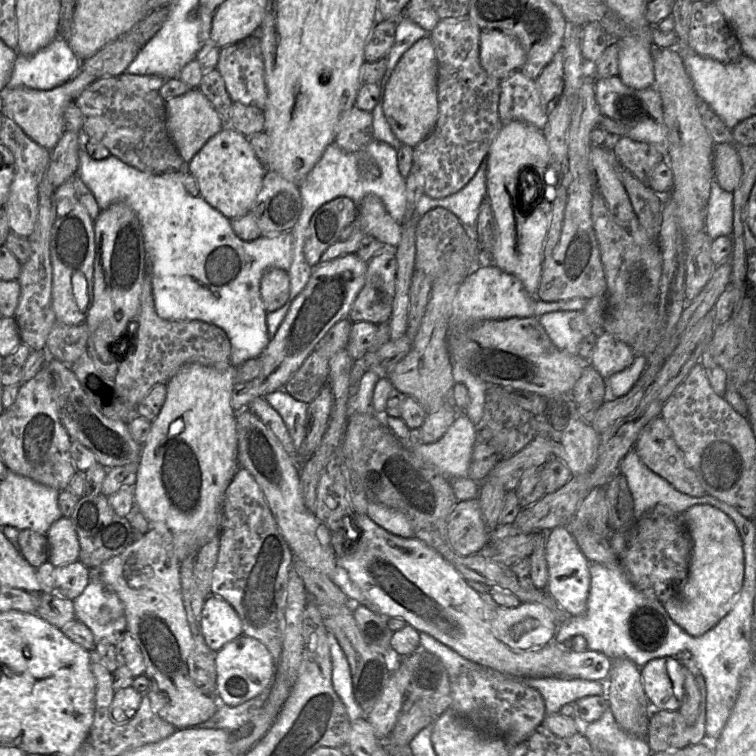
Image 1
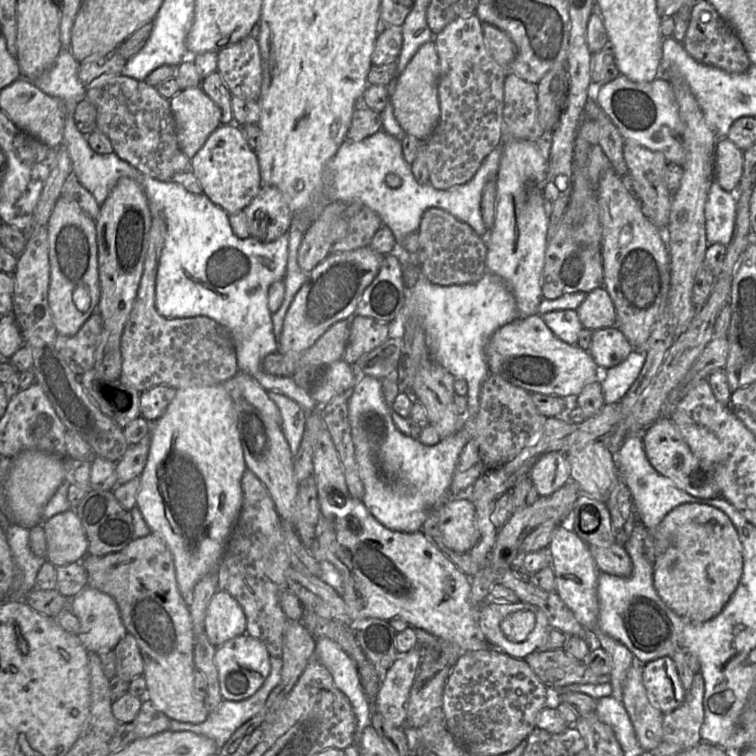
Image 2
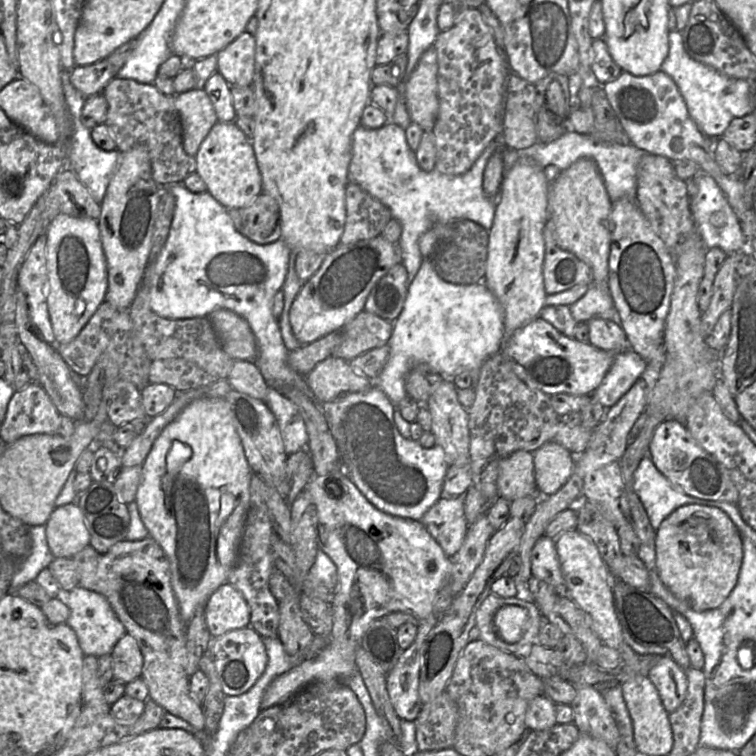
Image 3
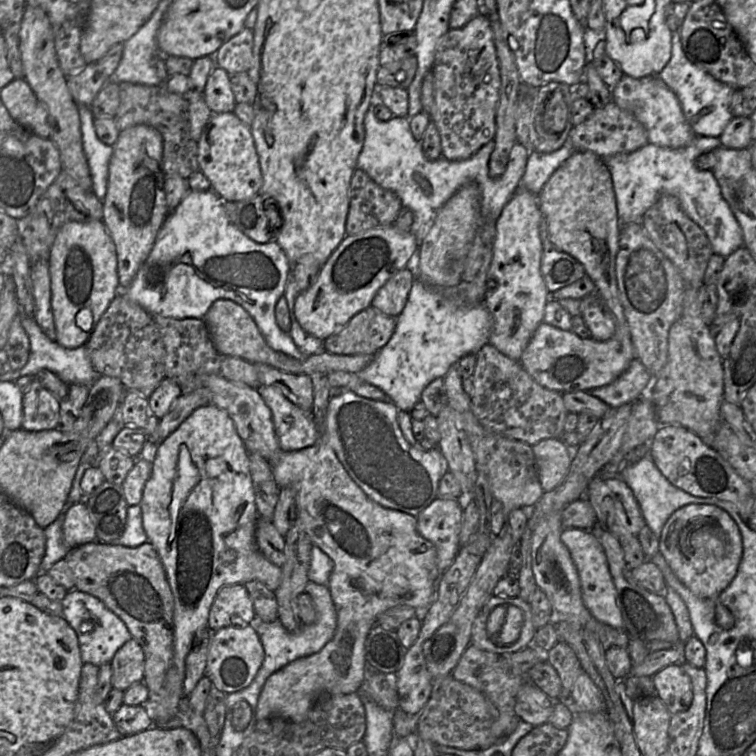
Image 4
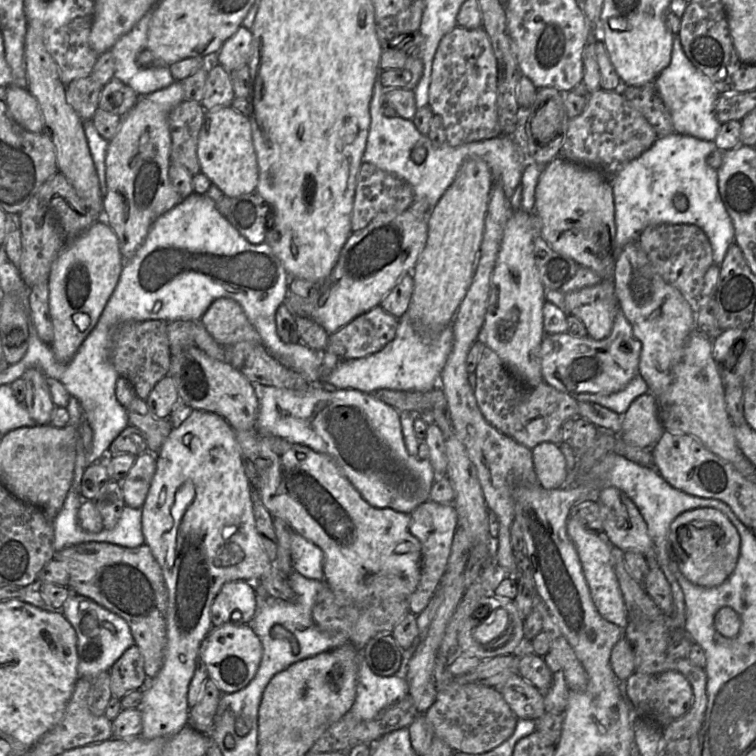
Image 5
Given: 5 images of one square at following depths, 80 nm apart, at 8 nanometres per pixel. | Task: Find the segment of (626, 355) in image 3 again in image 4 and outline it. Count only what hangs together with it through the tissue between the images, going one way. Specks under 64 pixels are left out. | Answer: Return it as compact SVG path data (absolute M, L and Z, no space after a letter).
M634 358L628 368L612 383L585 391L600 399L611 408L636 402L648 390L651 374L638 358Z

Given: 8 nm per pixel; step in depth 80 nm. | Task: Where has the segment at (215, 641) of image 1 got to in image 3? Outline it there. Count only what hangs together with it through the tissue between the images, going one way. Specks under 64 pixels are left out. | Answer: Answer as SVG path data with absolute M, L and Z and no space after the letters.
M230 583L221 585L205 603L206 622L212 638L250 626L250 609L242 593Z

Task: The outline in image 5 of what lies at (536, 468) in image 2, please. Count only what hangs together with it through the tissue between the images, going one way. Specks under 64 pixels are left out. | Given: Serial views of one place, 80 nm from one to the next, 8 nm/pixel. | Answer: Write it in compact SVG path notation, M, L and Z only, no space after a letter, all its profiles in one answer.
M543 442L532 449L534 468L539 484L545 489L557 489L567 484L569 472L559 444Z

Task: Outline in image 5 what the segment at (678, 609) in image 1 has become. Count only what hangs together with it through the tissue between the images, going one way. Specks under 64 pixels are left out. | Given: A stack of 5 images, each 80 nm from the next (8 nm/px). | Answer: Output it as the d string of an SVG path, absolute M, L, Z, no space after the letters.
M696 508L676 517L670 525L668 553L682 574L693 584L716 587L733 573L740 554L740 535L721 511Z

